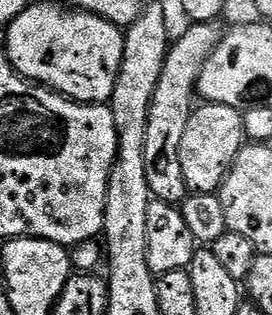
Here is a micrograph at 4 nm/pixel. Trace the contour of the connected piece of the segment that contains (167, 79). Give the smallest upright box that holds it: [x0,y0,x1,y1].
[146,23,222,205]

